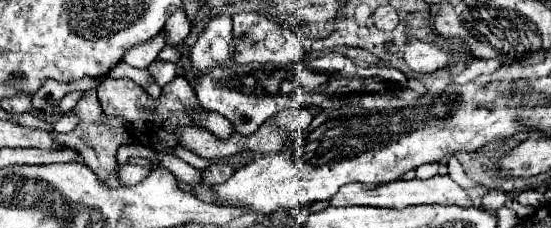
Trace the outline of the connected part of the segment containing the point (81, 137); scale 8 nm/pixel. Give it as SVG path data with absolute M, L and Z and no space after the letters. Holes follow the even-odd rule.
M91 89L87 91L79 103L73 107L75 115L79 117L79 123L77 127L71 131L71 133L53 133L53 137L57 137L57 141L69 145L69 147L75 147L83 161L93 169L93 173L97 173L97 177L109 185L109 187L121 187L119 181L117 181L117 159L115 159L115 153L121 145L127 143L127 129L115 129L115 127L109 127L109 125L103 125L101 123L101 105L99 105L99 99L97 99L97 91ZM125 133L125 135L123 135Z

